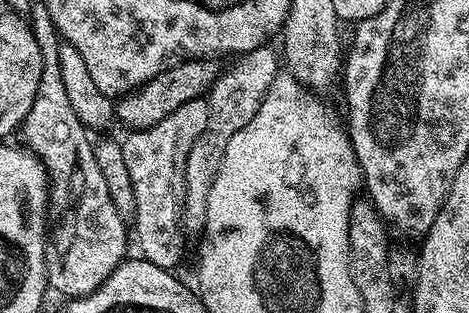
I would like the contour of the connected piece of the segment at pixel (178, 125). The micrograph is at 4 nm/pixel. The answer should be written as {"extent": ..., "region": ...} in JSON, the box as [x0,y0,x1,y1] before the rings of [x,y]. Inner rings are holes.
{"extent":[122,99,209,271],"region":[[[199,99],[192,103],[184,103],[184,107],[176,107],[168,119],[160,119],[147,129],[135,129],[129,134],[130,138],[122,141],[124,163],[128,167],[128,176],[132,179],[132,191],[136,195],[136,211],[132,218],[132,225],[138,228],[138,249],[148,263],[156,263],[156,267],[164,267],[171,271],[177,270],[182,256],[186,253],[187,234],[184,232],[184,167],[188,163],[188,151],[192,151],[192,143],[200,139],[200,131],[208,127],[209,100]]]}

